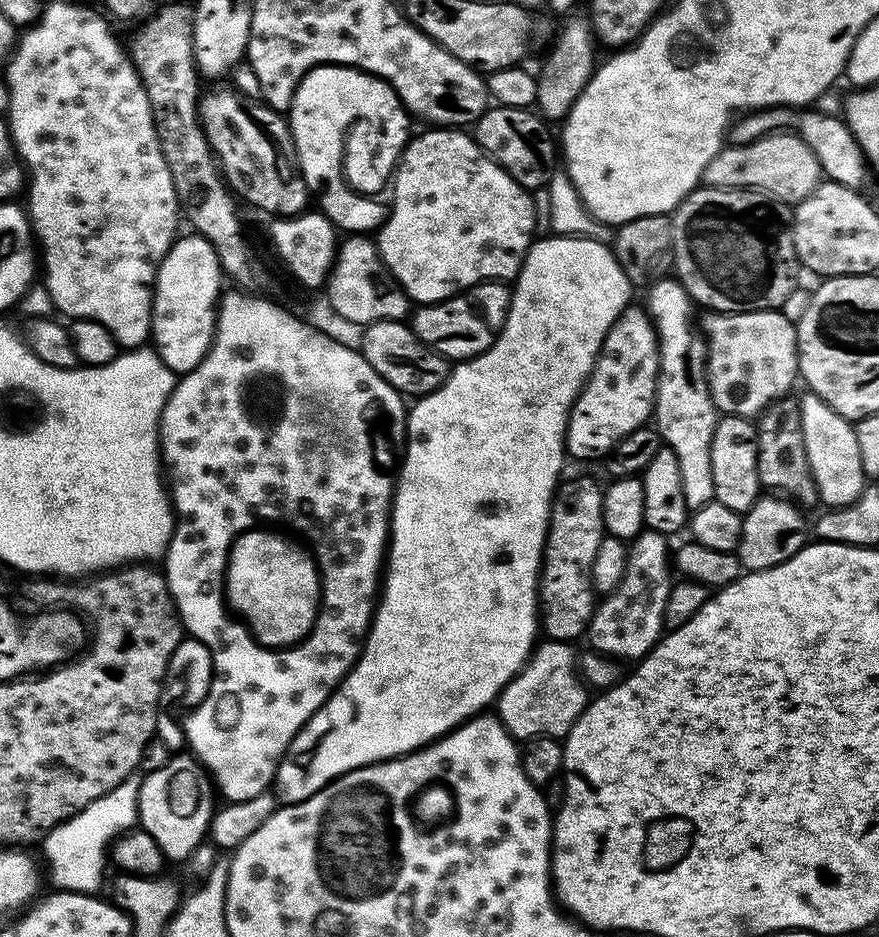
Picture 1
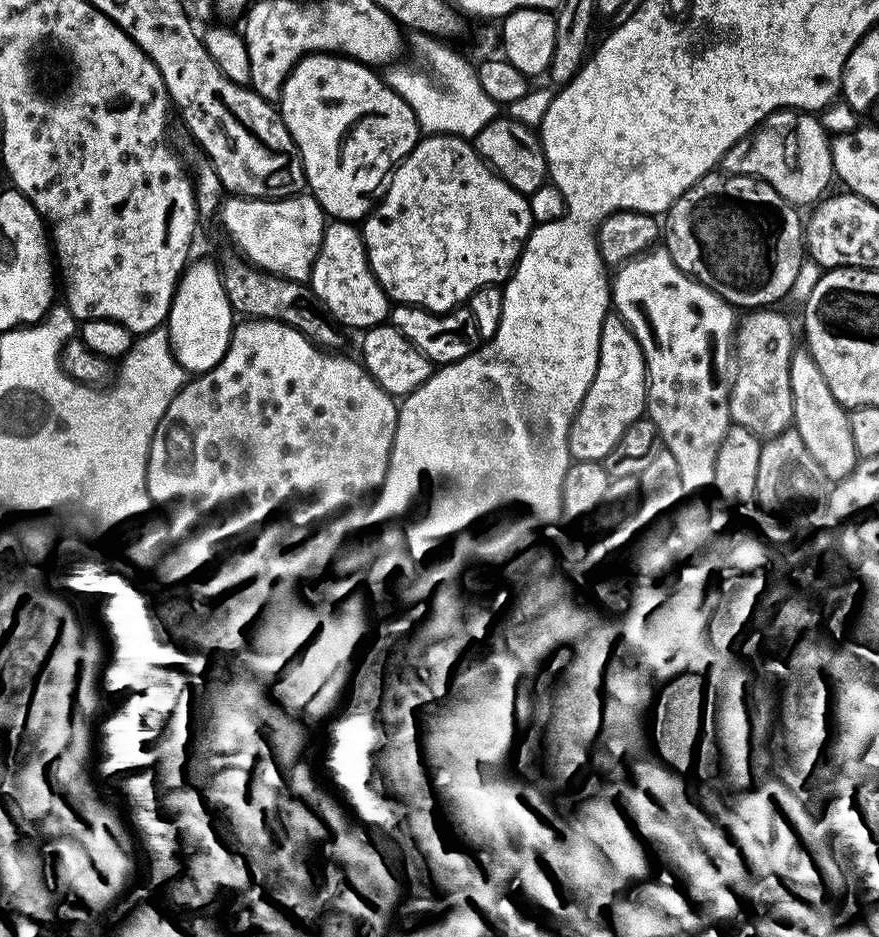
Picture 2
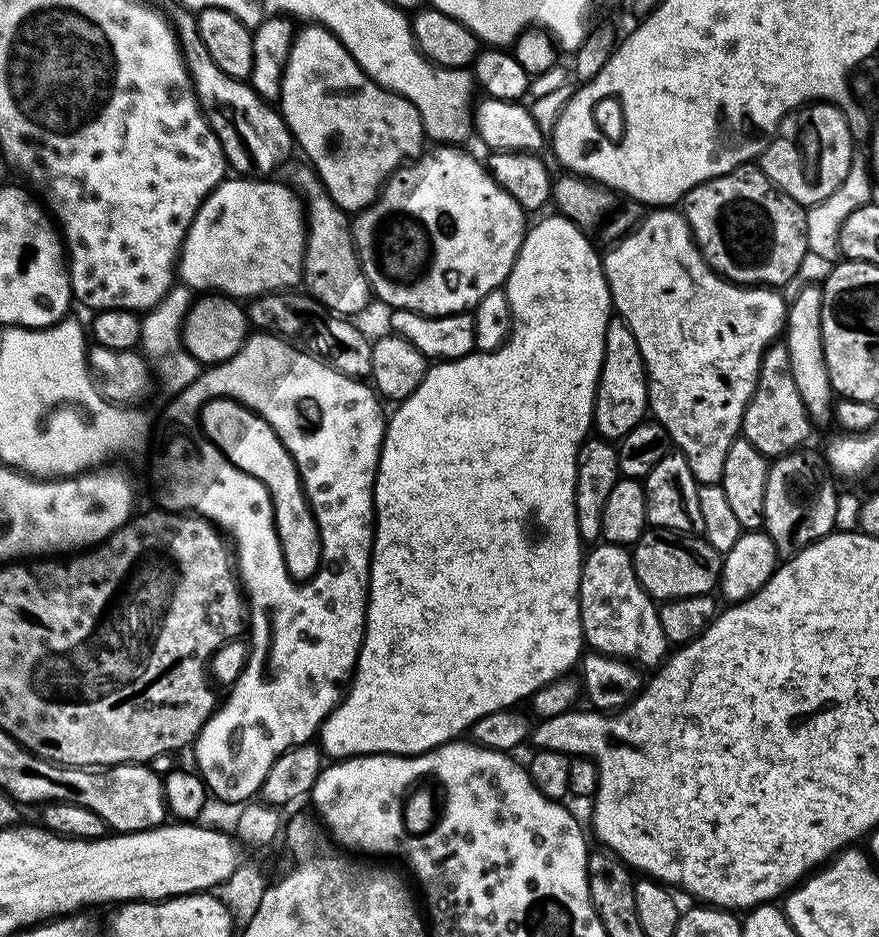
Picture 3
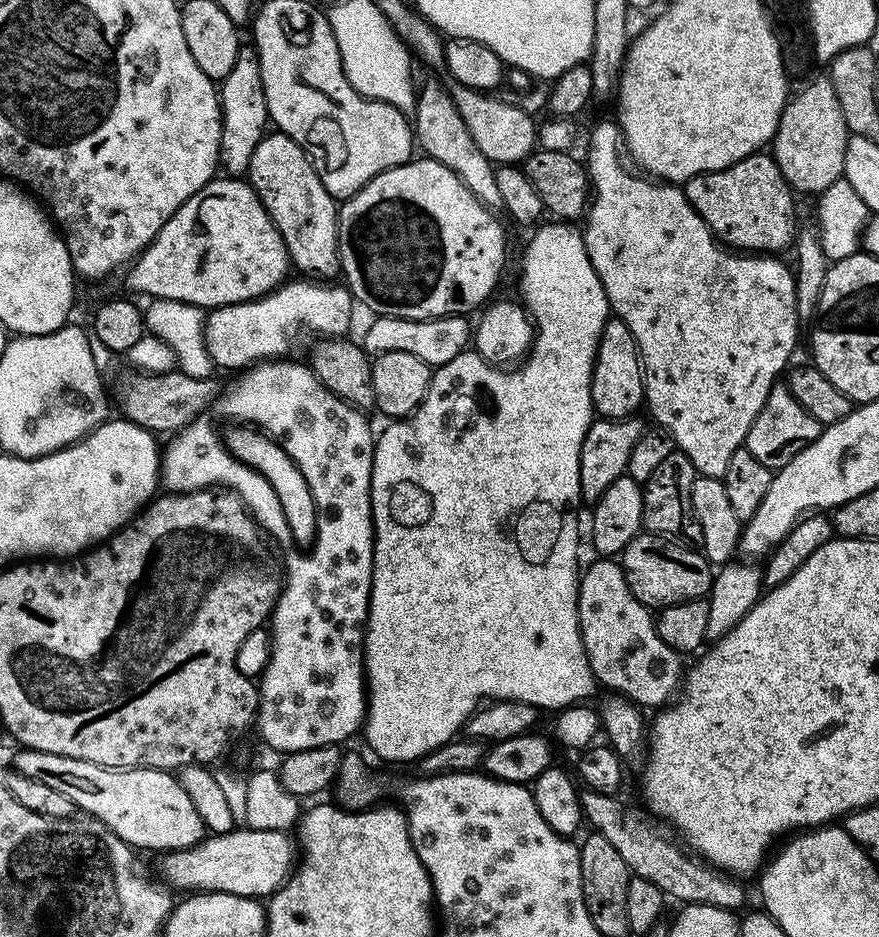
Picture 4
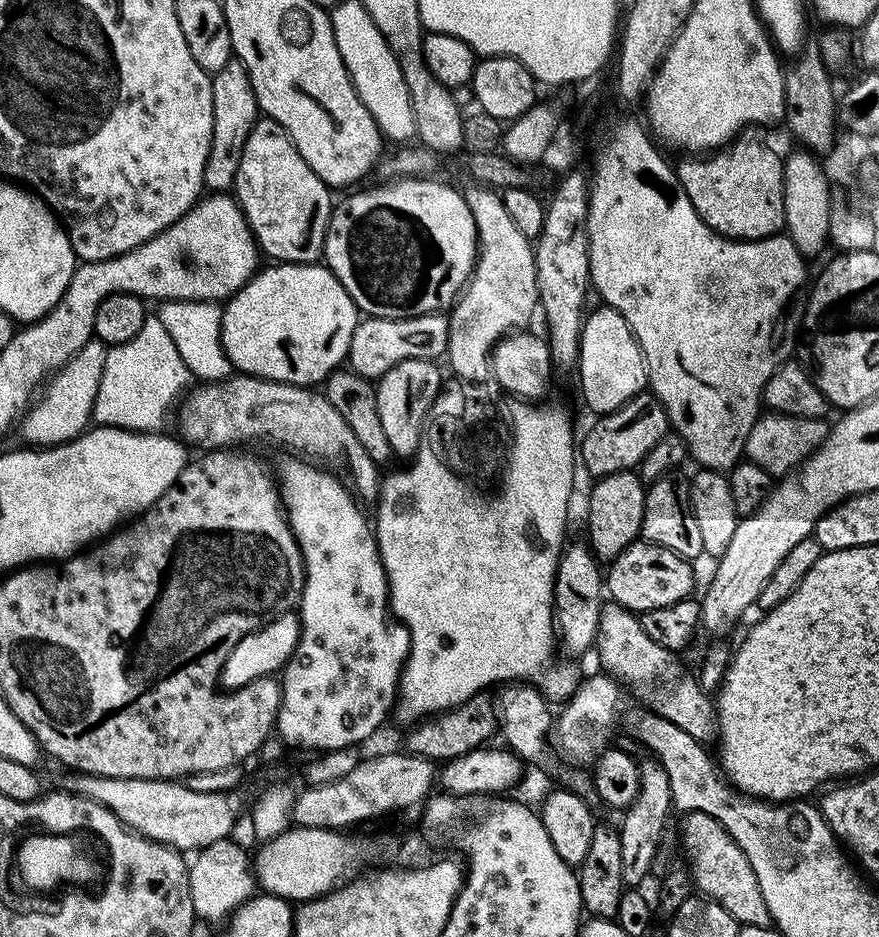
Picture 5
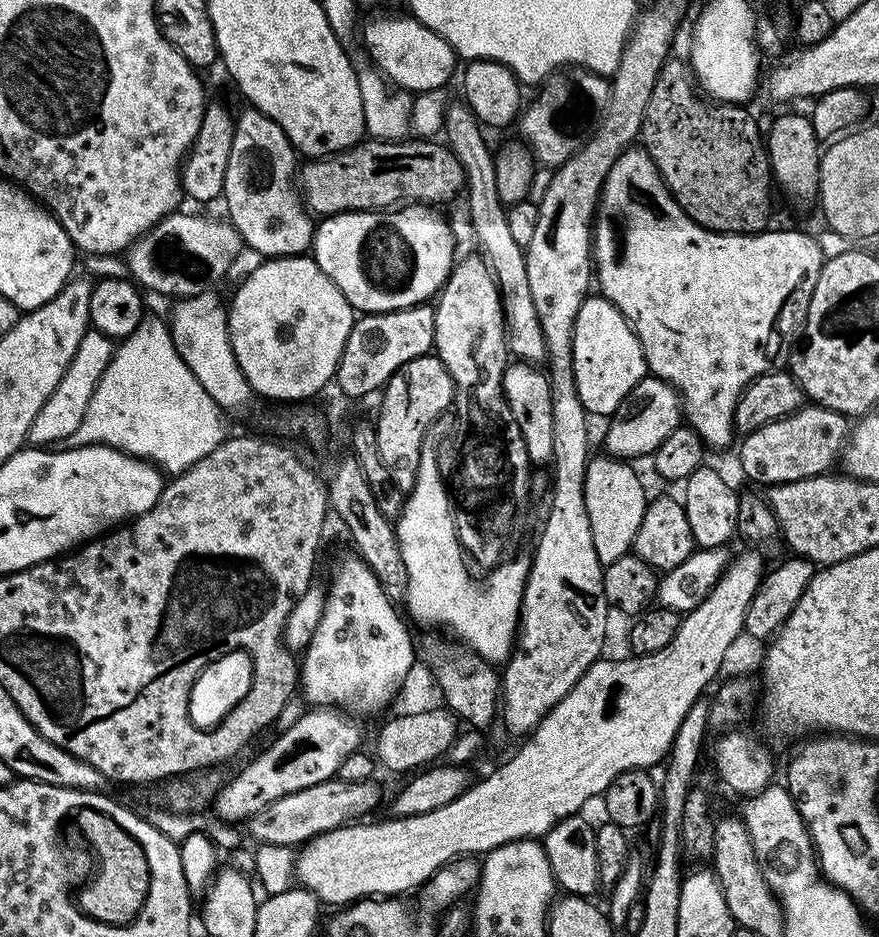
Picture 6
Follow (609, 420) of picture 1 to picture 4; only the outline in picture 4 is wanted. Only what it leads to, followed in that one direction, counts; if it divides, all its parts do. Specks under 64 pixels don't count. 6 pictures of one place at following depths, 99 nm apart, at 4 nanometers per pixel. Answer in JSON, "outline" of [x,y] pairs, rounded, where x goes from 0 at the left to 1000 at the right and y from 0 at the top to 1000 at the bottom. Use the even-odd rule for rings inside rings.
{"outline":[[[694,339],[683,358],[678,388],[673,393],[673,434],[677,443],[688,448],[708,448],[720,443],[724,434],[733,430],[733,399],[721,356],[717,356],[704,339]]]}

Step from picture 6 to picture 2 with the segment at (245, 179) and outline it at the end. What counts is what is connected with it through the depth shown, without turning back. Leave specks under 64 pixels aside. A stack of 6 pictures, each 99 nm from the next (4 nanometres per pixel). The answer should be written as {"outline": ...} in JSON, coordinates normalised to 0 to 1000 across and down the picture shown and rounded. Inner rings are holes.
{"outline":[[[378,235],[370,242],[366,263],[355,285],[353,306],[356,314],[369,323],[369,329],[378,340],[392,351],[418,352],[443,340],[443,318],[428,300],[423,285],[419,283],[419,268],[414,265],[414,254],[411,244],[404,238]]]}

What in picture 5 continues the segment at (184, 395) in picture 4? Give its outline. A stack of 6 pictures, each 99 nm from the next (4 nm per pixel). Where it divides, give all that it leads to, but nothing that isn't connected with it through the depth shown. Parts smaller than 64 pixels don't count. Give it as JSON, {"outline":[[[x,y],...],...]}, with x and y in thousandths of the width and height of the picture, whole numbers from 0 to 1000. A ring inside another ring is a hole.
{"outline":[[[265,399],[257,406],[232,408],[223,413],[228,414],[220,413],[203,431],[204,464],[215,475],[224,474],[228,480],[259,480],[265,476],[278,476],[273,474],[281,470],[311,470],[323,478],[342,482],[337,483],[342,488],[352,487],[355,490],[352,492],[369,497],[387,495],[391,491],[399,524],[411,535],[423,536],[431,530],[433,501],[421,489],[421,485],[416,485],[412,472],[403,467],[403,459],[394,455],[394,446],[389,446],[389,442],[375,433],[367,417],[276,399]]]}

